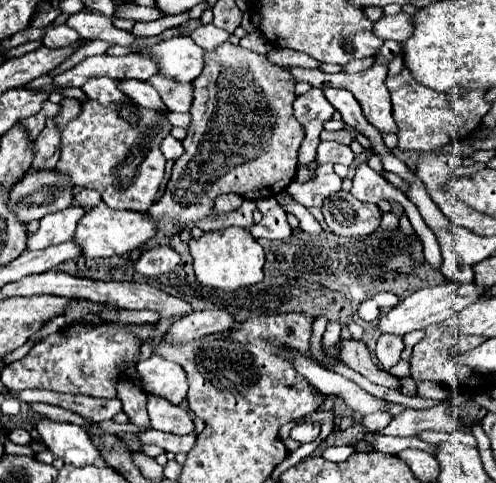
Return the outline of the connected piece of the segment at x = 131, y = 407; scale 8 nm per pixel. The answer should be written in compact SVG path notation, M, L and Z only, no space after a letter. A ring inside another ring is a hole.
M125 382L119 388L119 400L123 402L123 410L127 412L131 424L139 426L141 430L151 430L151 420L145 408L145 394L137 386L131 386L131 382Z

